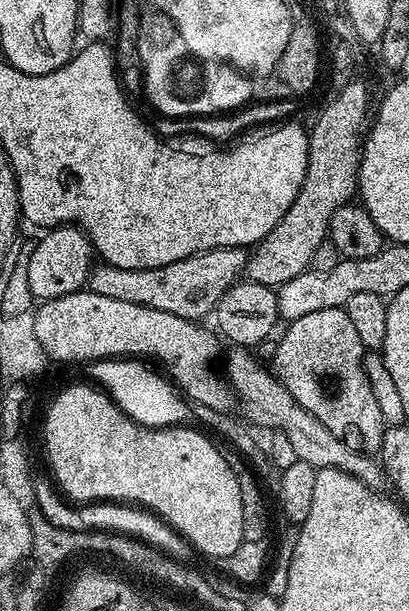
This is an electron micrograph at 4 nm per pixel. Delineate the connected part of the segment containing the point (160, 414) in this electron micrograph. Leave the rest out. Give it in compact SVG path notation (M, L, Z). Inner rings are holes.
M109 357L93 361L87 368L90 377L103 391L107 392L123 412L139 424L149 428L177 427L183 425L192 410L189 401L165 376L144 366L134 358Z

